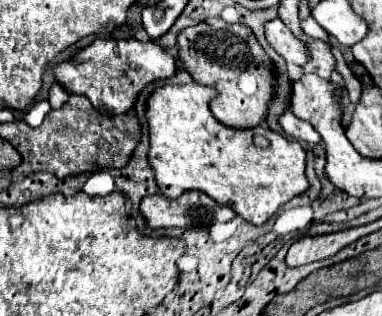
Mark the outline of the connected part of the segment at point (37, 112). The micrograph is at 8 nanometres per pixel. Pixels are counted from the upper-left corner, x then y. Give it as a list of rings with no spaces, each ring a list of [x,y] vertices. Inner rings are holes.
[[[42,100],[42,102],[36,102],[28,112],[26,112],[26,116],[24,116],[24,122],[26,124],[30,124],[32,128],[34,126],[40,126],[42,122],[44,122],[44,118],[46,118],[46,114],[50,112],[52,108],[50,108],[50,104],[48,104],[48,100]]]

